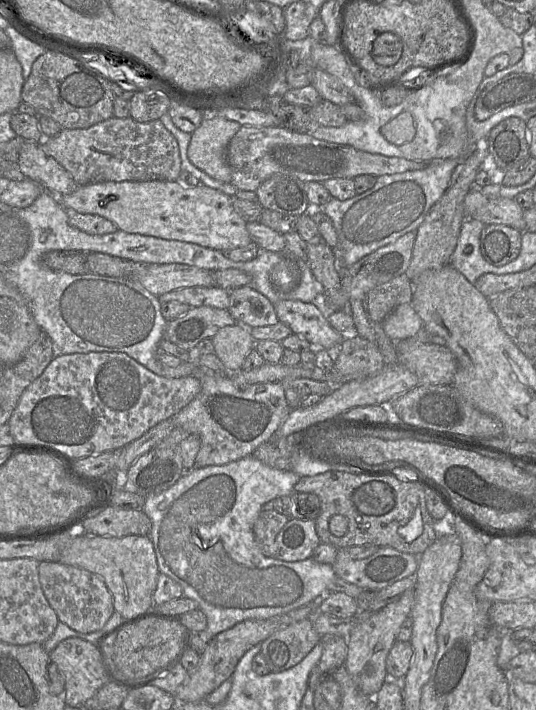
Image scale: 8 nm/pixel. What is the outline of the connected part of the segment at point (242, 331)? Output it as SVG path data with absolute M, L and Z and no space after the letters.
M236 323L219 329L211 338L214 354L222 362L226 372L241 370L246 355L254 348L256 341L250 334L251 329Z

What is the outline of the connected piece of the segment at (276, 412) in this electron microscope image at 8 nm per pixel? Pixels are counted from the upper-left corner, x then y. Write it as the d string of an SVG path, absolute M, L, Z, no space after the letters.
M196 366L191 376L200 380L200 392L169 419L175 428L181 428L199 438L200 449L194 464L196 468L224 465L252 455L257 447L275 436L291 410L279 382L238 386L225 373Z

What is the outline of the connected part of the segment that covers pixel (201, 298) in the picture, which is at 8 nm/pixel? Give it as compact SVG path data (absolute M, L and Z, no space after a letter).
M192 286L172 290L159 296L161 303L175 301L187 304L191 308L199 306L210 306L217 309L228 309L230 290L217 286L201 287Z

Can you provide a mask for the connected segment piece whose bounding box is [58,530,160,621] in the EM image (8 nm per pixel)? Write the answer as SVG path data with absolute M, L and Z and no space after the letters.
M78 530L58 535L59 562L98 575L113 598L115 612L126 621L135 620L153 607L153 594L160 574L153 542L149 536L100 537Z

